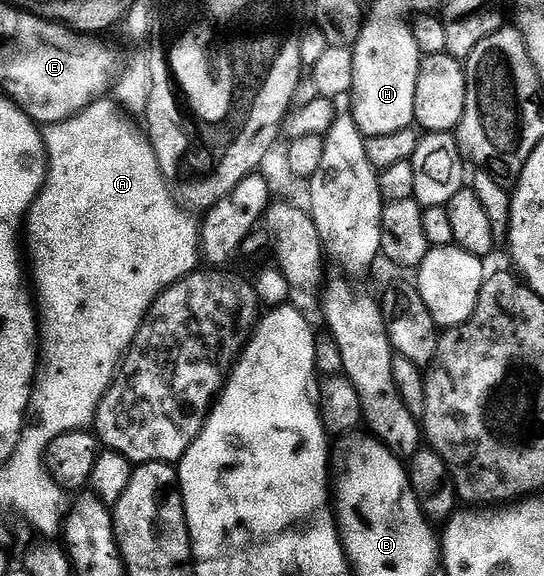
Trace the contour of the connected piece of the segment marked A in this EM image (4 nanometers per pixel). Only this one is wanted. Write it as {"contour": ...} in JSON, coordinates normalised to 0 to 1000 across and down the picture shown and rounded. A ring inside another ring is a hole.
{"contour":[[[199,175],[169,177],[151,196],[138,198],[134,205],[123,205],[118,212],[83,217],[77,226],[81,257],[88,264],[88,307],[81,311],[81,325],[48,373],[48,399],[59,405],[59,417],[66,424],[66,483],[74,488],[74,510],[81,521],[81,542],[88,549],[88,580],[96,585],[96,595],[88,601],[88,637],[83,642],[79,637],[77,648],[64,658],[59,681],[66,691],[66,726],[74,726],[74,740],[66,740],[66,747],[48,747],[51,760],[42,760],[44,774],[74,774],[81,760],[110,759],[125,748],[160,748],[175,734],[186,694],[208,675],[206,655],[213,649],[213,634],[219,632],[221,620],[233,611],[235,599],[243,592],[244,595],[252,592],[283,521],[309,498],[355,474],[362,467],[360,453],[366,457],[371,448],[369,394],[362,384],[358,389],[351,380],[355,377],[335,363],[320,342],[311,313],[292,292],[274,241],[246,229],[241,215],[228,208],[230,200],[215,179]]]}

